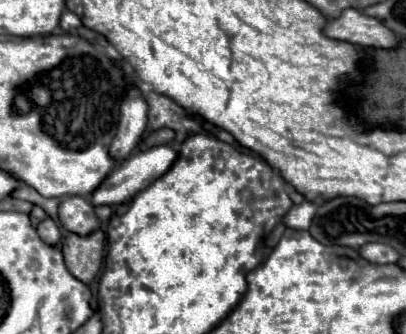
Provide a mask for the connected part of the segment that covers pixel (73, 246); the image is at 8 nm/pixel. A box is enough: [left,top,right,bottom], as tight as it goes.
[65,230,105,284]

